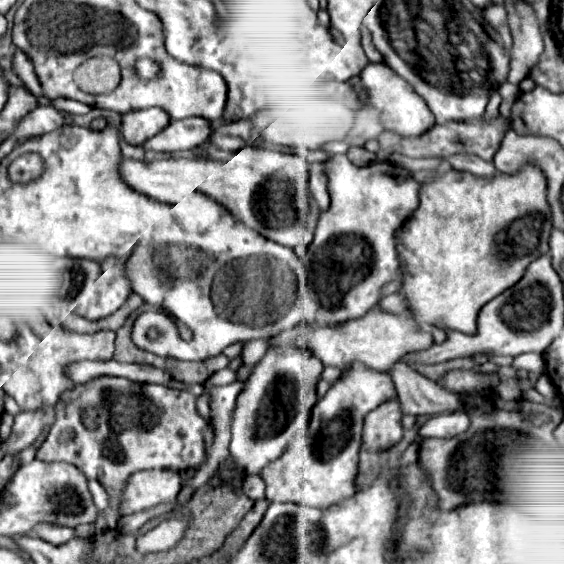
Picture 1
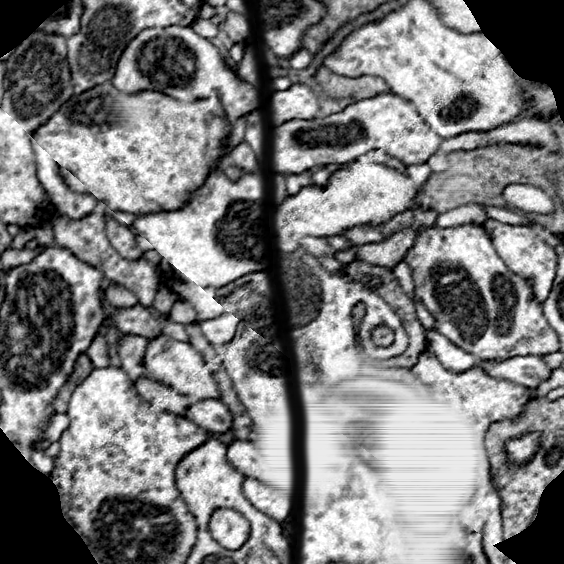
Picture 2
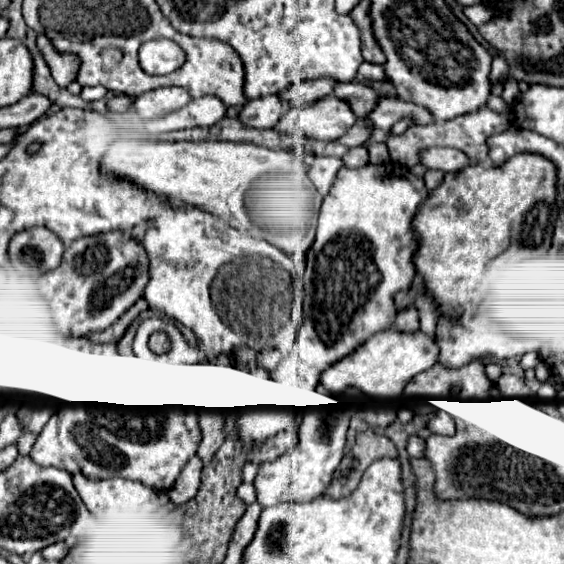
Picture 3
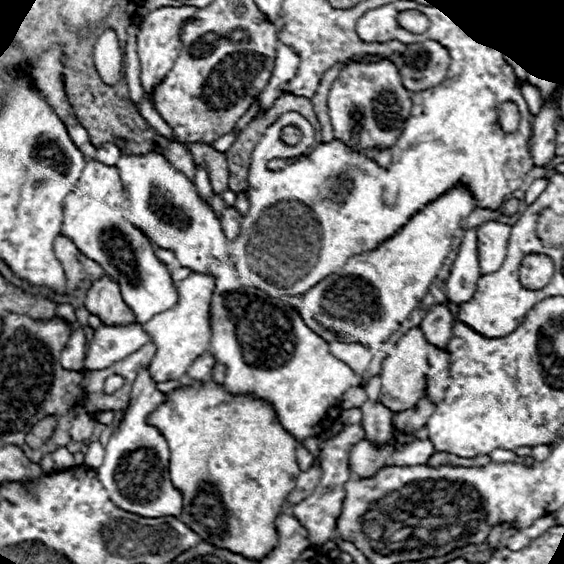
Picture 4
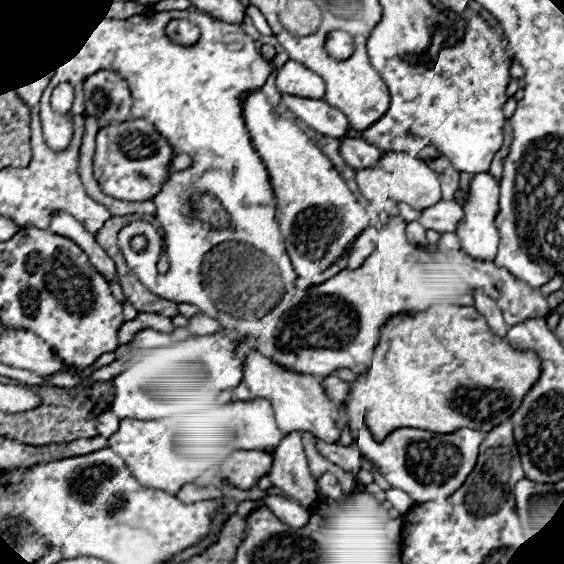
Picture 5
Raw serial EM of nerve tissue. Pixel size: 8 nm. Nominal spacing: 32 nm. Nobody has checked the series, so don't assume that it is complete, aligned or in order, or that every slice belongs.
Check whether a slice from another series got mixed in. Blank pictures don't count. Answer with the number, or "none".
none

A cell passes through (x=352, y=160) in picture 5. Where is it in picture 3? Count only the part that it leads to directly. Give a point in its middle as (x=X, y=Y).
(x=261, y=113)

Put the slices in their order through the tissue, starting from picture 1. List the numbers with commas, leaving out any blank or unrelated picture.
1, 5, 4, 2, 3

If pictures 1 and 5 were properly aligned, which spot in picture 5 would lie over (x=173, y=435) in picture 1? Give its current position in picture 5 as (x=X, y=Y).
(x=83, y=330)

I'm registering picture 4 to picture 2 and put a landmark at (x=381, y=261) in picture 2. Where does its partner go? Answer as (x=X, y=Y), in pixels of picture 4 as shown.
(x=221, y=167)

